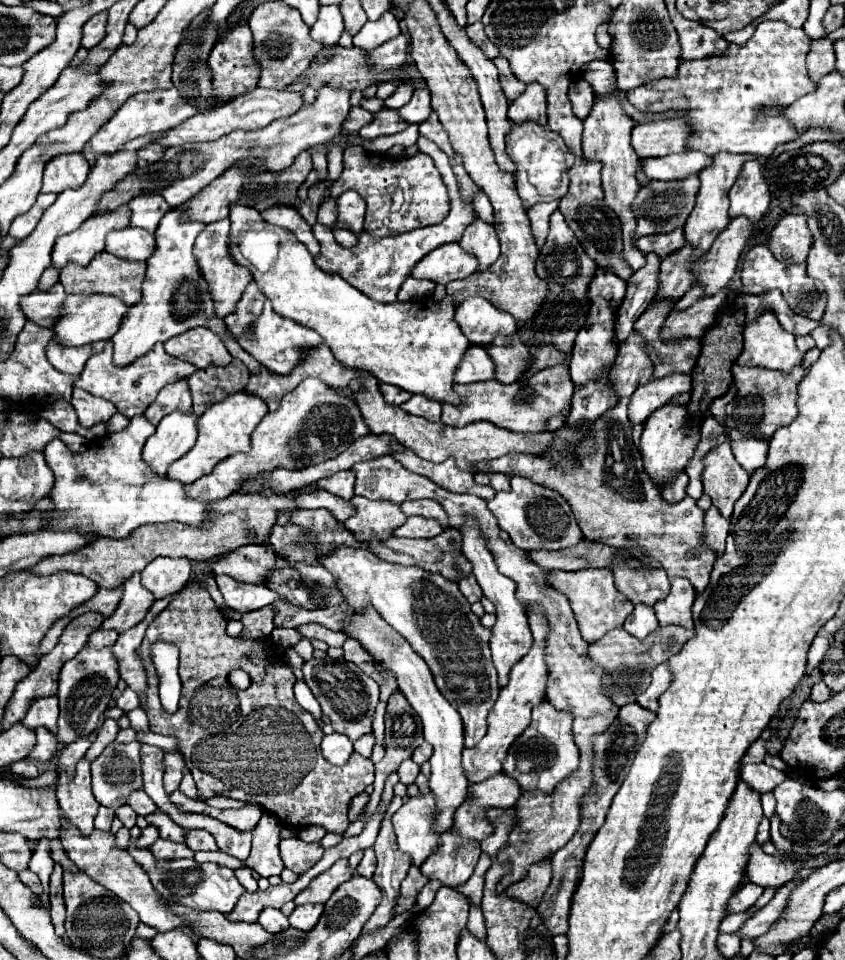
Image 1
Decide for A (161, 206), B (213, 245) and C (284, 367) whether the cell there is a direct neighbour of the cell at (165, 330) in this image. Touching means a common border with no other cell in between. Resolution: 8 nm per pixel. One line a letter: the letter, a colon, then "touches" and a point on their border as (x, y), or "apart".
A: touches (160, 220)
B: touches (204, 276)
C: touches (248, 352)

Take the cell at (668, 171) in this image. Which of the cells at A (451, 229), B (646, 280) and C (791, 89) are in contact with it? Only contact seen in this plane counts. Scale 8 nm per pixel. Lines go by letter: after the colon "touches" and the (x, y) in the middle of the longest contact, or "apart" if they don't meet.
A: apart
B: apart
C: touches (701, 151)

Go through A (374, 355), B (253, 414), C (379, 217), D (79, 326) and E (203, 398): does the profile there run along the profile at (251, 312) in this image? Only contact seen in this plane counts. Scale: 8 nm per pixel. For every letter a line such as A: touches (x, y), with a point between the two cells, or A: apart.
A: touches (259, 289)
B: apart
C: apart
D: apart
E: apart

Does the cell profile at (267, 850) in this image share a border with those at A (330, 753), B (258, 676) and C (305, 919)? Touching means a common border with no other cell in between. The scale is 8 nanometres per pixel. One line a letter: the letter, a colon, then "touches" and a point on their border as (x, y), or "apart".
A: apart
B: touches (274, 817)
C: apart

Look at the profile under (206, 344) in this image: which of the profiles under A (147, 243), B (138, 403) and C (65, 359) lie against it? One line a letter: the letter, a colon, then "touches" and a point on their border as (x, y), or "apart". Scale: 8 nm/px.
A: apart
B: touches (178, 357)
C: apart

